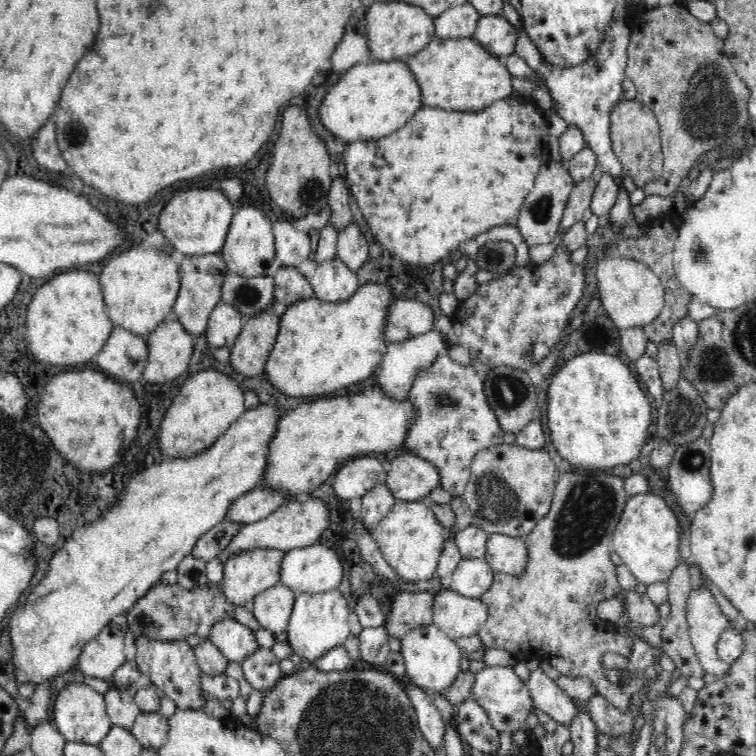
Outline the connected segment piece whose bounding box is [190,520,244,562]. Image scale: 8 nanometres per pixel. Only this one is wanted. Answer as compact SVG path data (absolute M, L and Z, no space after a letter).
M229 520L219 522L216 526L207 530L206 534L202 534L195 545L191 547L190 555L206 562L212 560L230 542L231 536L235 535L242 526L244 524L230 522Z

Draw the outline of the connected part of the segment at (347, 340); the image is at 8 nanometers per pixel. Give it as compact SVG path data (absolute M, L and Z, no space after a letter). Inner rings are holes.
M375 283L358 287L357 292L348 301L331 304L319 301L314 296L283 308L278 334L264 366L270 384L286 396L309 401L370 378L378 371L388 345L415 338L433 327L434 313L427 304L415 298L395 301L393 298L394 292L390 292L388 286Z

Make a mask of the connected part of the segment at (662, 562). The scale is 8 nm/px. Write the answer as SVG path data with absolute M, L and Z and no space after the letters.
M650 492L638 493L627 498L613 530L611 548L619 554L623 564L637 581L646 585L658 581L667 582L671 570L680 558L679 534L684 529L682 522L676 520L674 512L662 497Z

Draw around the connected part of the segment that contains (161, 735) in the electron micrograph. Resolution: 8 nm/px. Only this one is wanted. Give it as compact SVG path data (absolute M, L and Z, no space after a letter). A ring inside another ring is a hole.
M141 713L132 725L131 733L144 749L159 749L168 739L169 718L159 713Z

